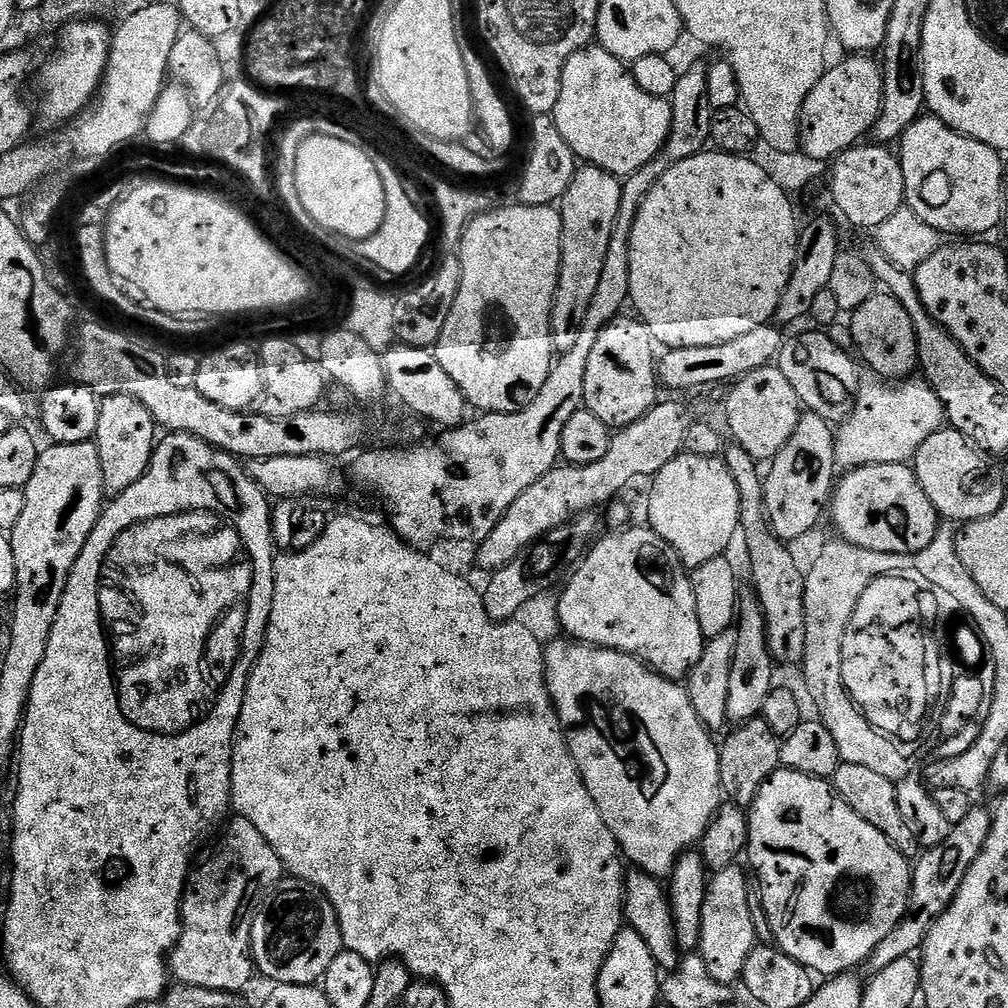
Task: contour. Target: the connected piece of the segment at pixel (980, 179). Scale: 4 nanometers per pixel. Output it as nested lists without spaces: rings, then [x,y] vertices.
[[[931,114],[921,115],[898,141],[907,207],[942,234],[984,238],[1004,216],[1004,164],[1001,153],[974,138],[954,132]]]

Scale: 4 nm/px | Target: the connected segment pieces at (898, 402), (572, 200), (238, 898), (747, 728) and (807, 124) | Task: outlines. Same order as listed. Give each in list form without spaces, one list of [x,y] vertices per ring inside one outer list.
[[[909,378],[896,383],[865,379],[856,395],[854,410],[834,432],[837,465],[851,470],[861,464],[908,464],[922,442],[945,424],[942,402],[923,379]]]
[[[577,167],[566,194],[558,202],[562,218],[562,250],[560,251],[560,281],[552,303],[552,347],[563,354],[578,342],[586,310],[594,298],[598,278],[602,278],[602,266],[606,263],[606,250],[610,250],[610,238],[614,234],[614,222],[618,218],[618,206],[622,202],[621,177],[601,168]]]
[[[241,816],[232,818],[220,849],[201,868],[193,867],[184,885],[180,937],[170,953],[171,975],[181,984],[243,993],[252,972],[254,976],[252,917],[262,897],[285,876],[284,864],[274,846],[258,834],[258,826]]]
[[[762,718],[748,720],[745,724],[737,724],[733,732],[719,745],[720,791],[731,803],[745,810],[751,808],[758,790],[780,768],[781,737],[770,730],[770,726]]]
[[[852,54],[844,59],[848,60],[840,60],[837,64],[835,61],[825,71],[818,86],[810,90],[800,115],[799,151],[825,162],[835,161],[841,152],[857,147],[871,133],[884,101],[881,65],[877,61],[875,64],[873,57],[868,54]]]

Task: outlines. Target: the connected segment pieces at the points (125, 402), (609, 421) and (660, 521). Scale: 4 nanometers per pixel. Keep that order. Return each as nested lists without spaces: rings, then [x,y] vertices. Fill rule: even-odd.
[[[105,396],[100,400],[98,430],[94,443],[98,450],[98,462],[102,462],[102,482],[104,495],[108,498],[121,496],[146,470],[152,461],[152,455],[158,443],[158,425],[156,419],[138,402],[138,398],[129,396]]]
[[[621,314],[601,330],[586,362],[584,408],[592,412],[594,418],[602,418],[610,430],[619,430],[638,422],[658,402],[657,349],[643,320],[629,316]]]
[[[678,455],[670,462],[666,462],[666,466],[662,466],[662,470],[658,475],[651,477],[650,484],[652,484],[652,493],[648,496],[648,520],[653,532],[657,534],[668,544],[669,548],[680,557],[681,564],[685,568],[691,570],[702,566],[702,562],[710,562],[710,558],[715,556],[725,555],[729,550],[728,547],[732,544],[732,539],[737,539],[740,532],[740,499],[738,498],[738,486],[734,486],[734,478],[730,474],[730,470],[725,466],[723,459],[720,456],[714,458],[694,458],[693,456]]]

